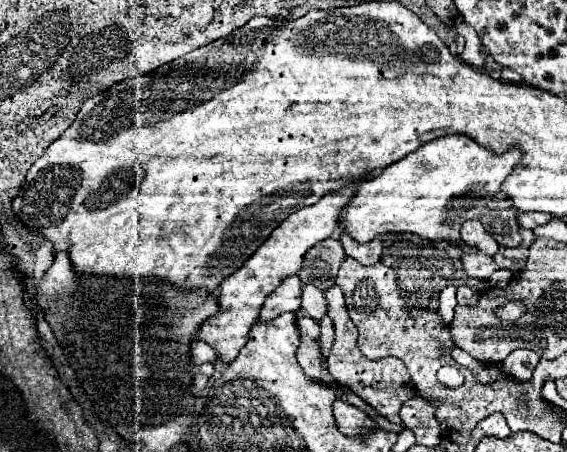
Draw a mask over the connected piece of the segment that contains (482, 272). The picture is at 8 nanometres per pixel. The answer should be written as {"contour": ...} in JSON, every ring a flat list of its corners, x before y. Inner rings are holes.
{"contour":[[482,252,464,254,462,266,470,278,490,278,498,270,494,258,488,254,482,254]]}

